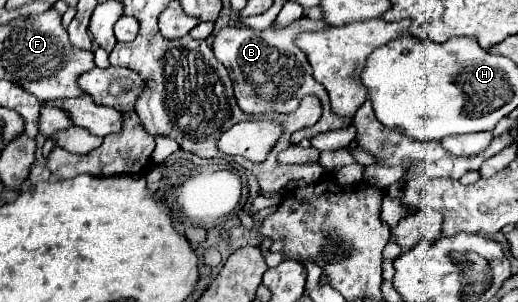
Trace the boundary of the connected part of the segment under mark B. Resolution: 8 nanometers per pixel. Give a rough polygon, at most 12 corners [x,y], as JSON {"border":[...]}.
{"border":[[299,18],[285,28],[223,28],[213,42],[247,114],[323,104],[293,144],[351,124],[329,108],[293,38],[327,28]]}

